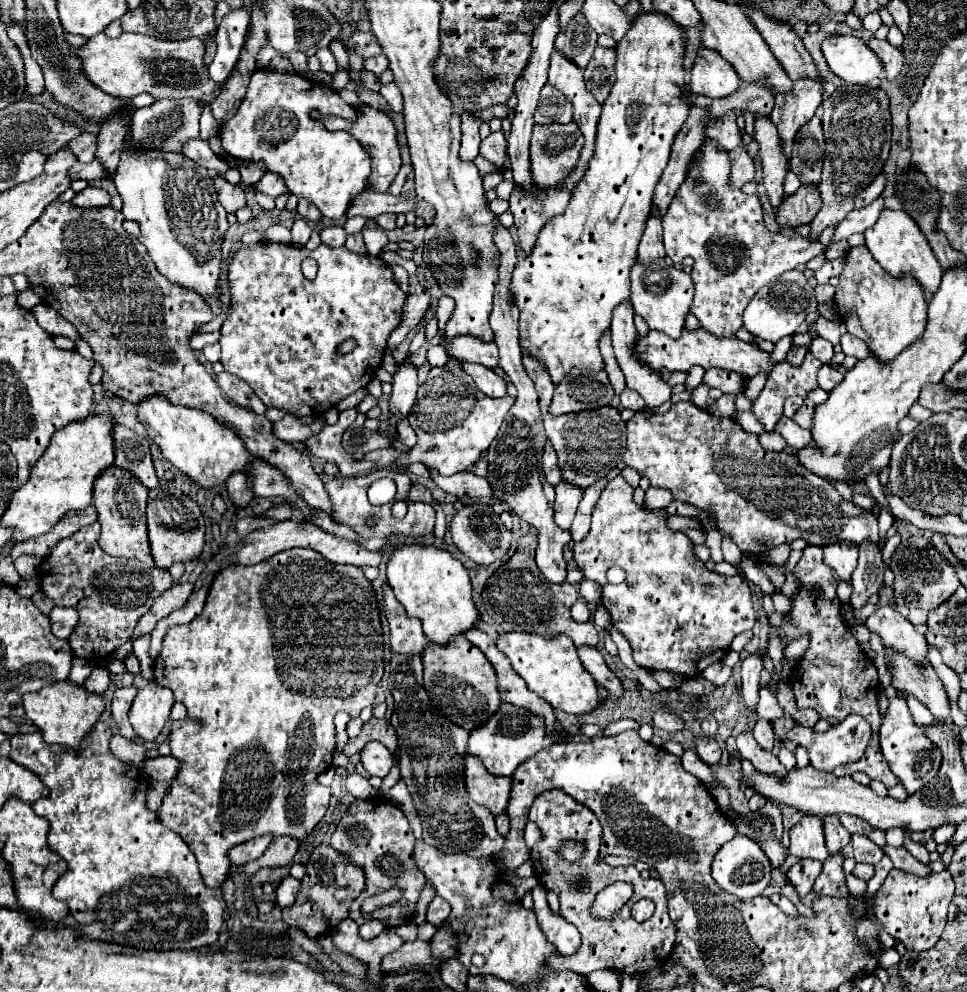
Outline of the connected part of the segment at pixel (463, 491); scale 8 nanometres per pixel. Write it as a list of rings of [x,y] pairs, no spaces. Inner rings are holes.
[[[428,471],[432,481],[446,493],[456,495],[456,497],[474,497],[474,499],[482,499],[482,497],[490,497],[492,489],[488,485],[488,481],[484,477],[474,475],[472,471],[464,471],[464,473],[456,473],[450,477],[444,475],[436,475],[436,471]]]

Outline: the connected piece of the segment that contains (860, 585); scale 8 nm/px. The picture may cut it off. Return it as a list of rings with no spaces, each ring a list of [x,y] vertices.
[[[874,545],[860,547],[858,567],[852,575],[852,597],[850,605],[854,611],[860,611],[872,593],[876,593],[884,585],[884,563],[880,559],[880,551]]]

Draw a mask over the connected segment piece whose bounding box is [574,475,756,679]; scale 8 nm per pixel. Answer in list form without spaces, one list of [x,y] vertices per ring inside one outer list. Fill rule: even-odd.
[[[620,475],[608,481],[592,511],[590,533],[584,541],[574,545],[574,559],[582,567],[584,579],[602,585],[602,605],[608,609],[612,625],[628,639],[636,665],[694,679],[700,675],[700,669],[724,659],[738,633],[754,627],[756,611],[752,607],[752,591],[740,575],[724,577],[708,571],[706,565],[694,557],[692,541],[684,533],[674,533],[666,527],[668,513],[664,509],[640,509],[632,501],[632,491],[634,489]],[[612,565],[626,571],[626,579],[620,585],[612,585],[606,579],[606,571]]]

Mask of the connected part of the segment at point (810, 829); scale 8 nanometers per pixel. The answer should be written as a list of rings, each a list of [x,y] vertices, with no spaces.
[[[806,815],[790,829],[790,855],[816,861],[824,861],[828,857],[820,817]]]

